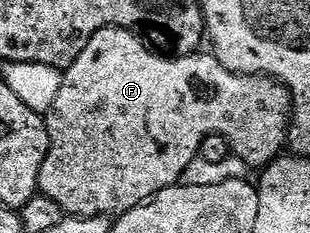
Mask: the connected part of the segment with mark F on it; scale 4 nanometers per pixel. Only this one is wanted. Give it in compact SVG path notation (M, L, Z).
M105 27L97 31L84 45L80 57L76 57L71 67L65 68L60 93L56 93L56 101L52 101L49 111L45 112L44 126L50 138L50 148L47 149L42 167L38 170L38 191L56 201L60 210L70 217L117 217L125 211L131 211L136 205L147 203L156 193L175 186L181 180L184 169L197 156L200 141L206 135L224 136L230 142L231 152L237 158L243 159L250 169L265 168L279 158L288 143L288 124L292 119L290 92L276 79L265 75L238 75L234 71L224 69L224 65L220 65L220 61L215 59L213 54L202 54L167 57L151 49L138 36L122 27Z

